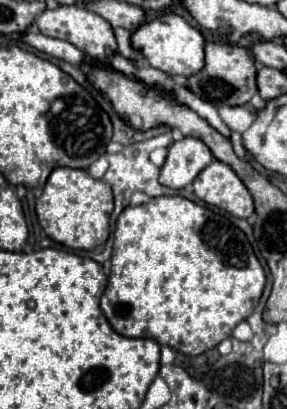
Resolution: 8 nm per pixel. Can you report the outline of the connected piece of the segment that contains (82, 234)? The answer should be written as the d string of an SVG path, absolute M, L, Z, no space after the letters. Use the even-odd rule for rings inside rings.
M55 168L43 188L43 194L37 198L35 212L41 228L51 240L73 250L93 250L97 246L103 246L109 238L113 194L105 182L91 178L85 170Z

